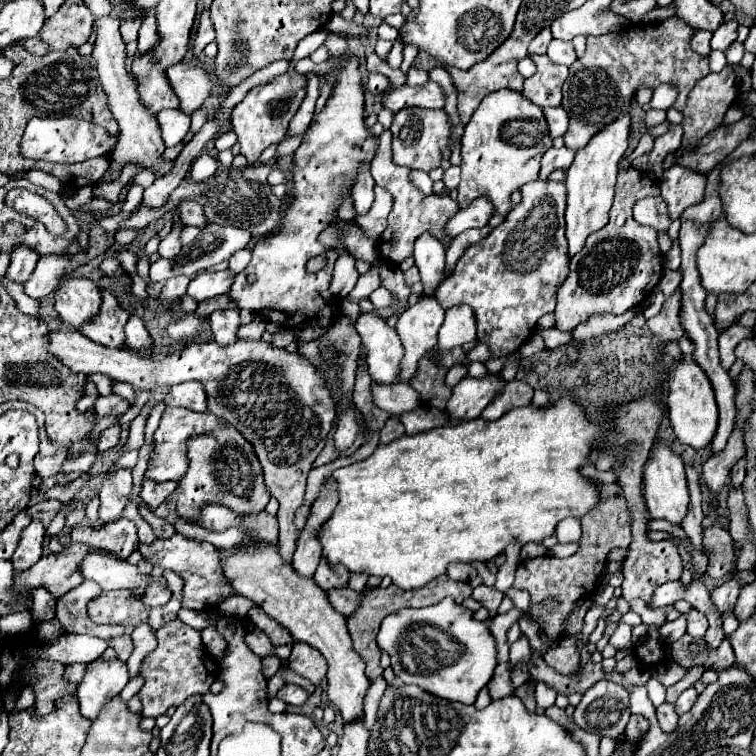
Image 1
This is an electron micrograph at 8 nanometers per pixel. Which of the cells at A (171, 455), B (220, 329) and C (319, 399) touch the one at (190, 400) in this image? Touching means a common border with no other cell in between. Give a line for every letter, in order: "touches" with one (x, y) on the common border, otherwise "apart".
A: touches (186, 408)
B: apart
C: touches (201, 384)

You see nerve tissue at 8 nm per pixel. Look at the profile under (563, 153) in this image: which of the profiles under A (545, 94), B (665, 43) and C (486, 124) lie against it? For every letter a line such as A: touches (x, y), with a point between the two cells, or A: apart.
A: apart
B: touches (570, 148)
C: touches (541, 159)

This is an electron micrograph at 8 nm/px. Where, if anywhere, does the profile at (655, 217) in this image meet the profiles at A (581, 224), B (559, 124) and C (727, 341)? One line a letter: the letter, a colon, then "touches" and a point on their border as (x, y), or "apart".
A: apart
B: apart
C: apart

